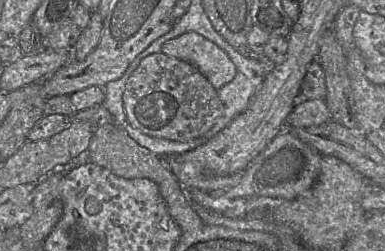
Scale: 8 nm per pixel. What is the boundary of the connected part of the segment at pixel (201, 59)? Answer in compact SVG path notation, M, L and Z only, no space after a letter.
M193 32L168 40L161 52L193 65L215 89L230 82L236 68L227 54L216 44Z

